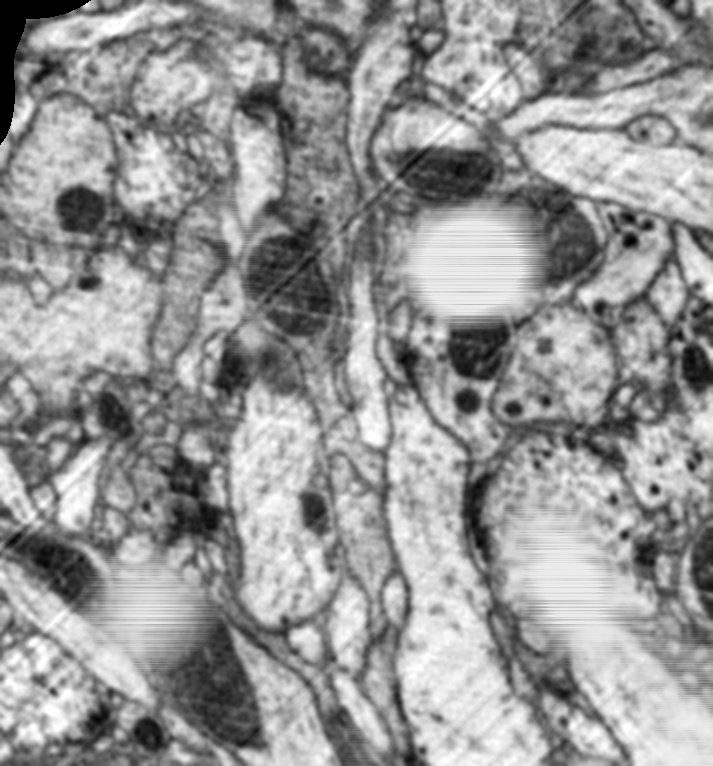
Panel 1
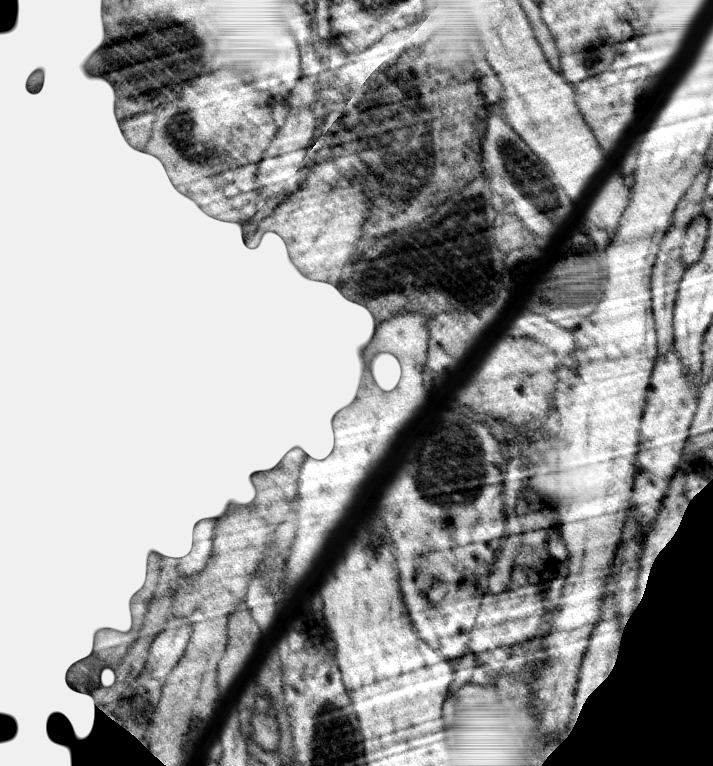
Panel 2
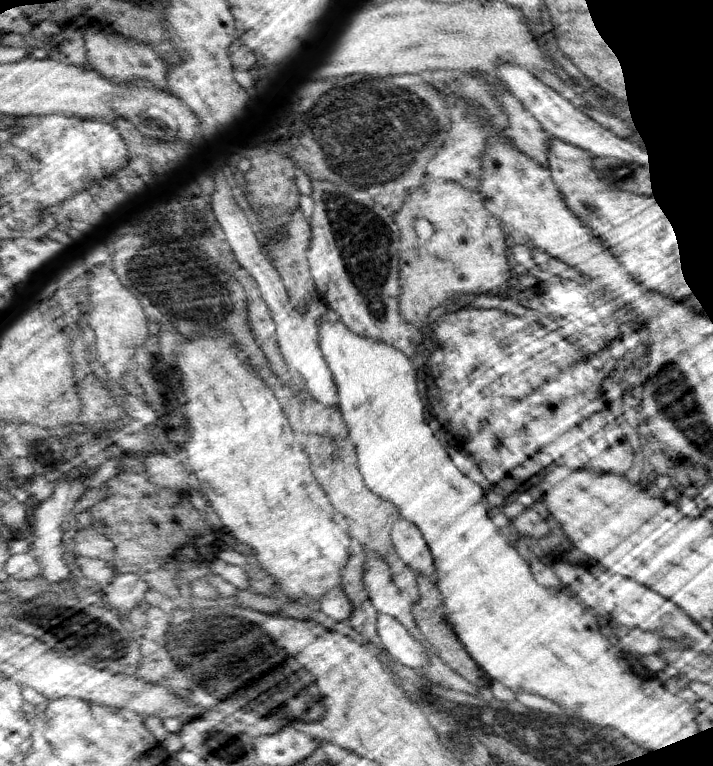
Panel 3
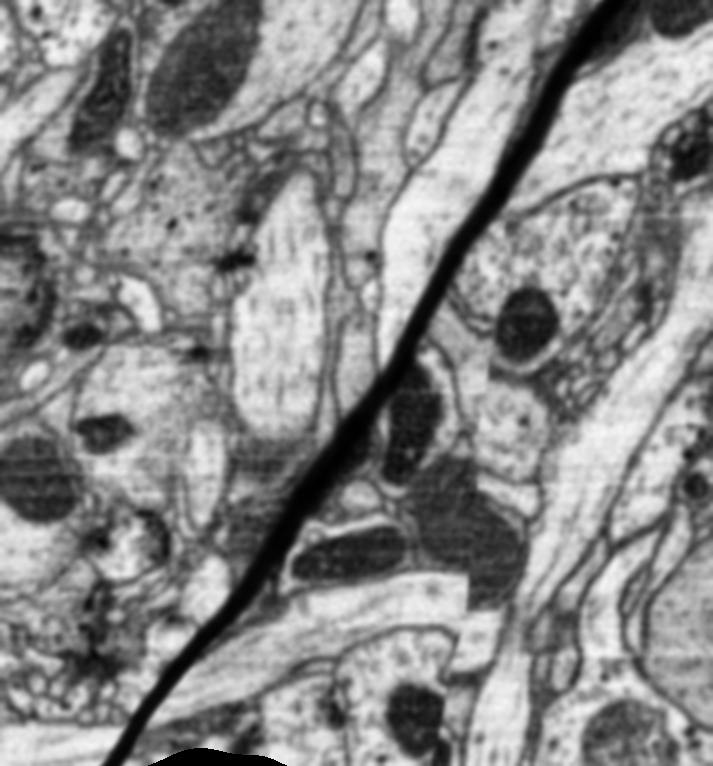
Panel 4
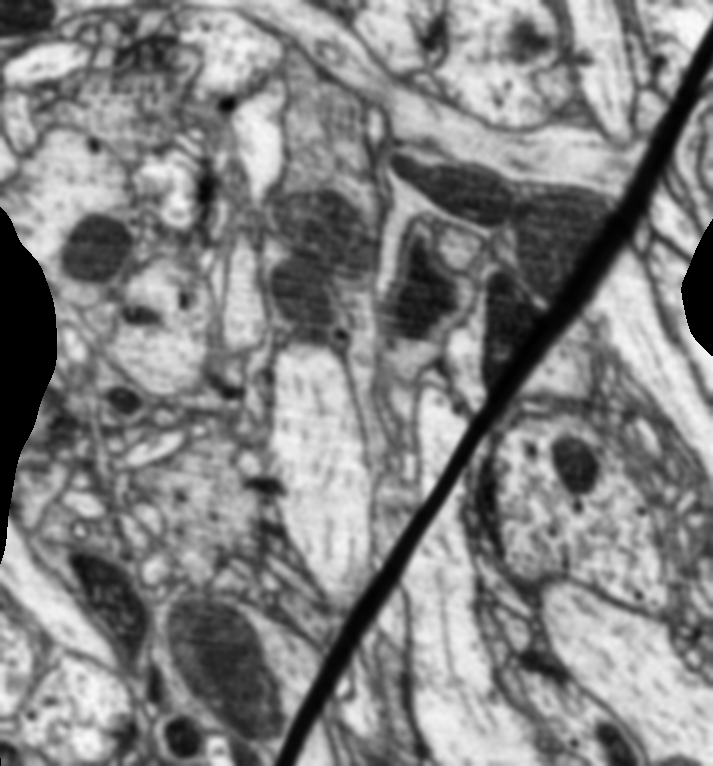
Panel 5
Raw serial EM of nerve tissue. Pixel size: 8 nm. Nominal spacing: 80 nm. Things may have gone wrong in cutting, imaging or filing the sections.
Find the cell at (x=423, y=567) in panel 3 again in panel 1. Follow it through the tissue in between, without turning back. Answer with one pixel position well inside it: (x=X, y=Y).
(x=395, y=601)

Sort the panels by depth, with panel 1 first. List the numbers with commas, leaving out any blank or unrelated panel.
1, 3, 5, 4, 2

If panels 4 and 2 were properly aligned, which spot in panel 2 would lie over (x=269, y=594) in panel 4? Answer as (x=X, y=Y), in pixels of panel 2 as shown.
(x=488, y=98)

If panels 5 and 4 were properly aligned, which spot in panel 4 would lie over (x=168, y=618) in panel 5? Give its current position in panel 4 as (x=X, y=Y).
(x=150, y=106)

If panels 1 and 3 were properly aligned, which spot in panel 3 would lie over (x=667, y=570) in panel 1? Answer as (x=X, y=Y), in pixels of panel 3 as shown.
(x=629, y=415)

